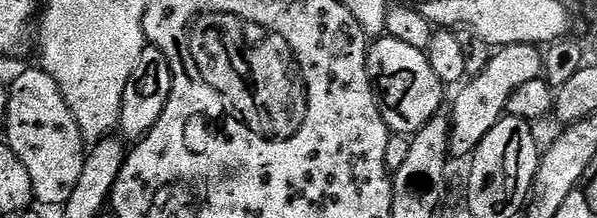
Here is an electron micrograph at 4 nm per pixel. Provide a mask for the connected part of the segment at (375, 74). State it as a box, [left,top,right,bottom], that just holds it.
[366,36,446,136]

